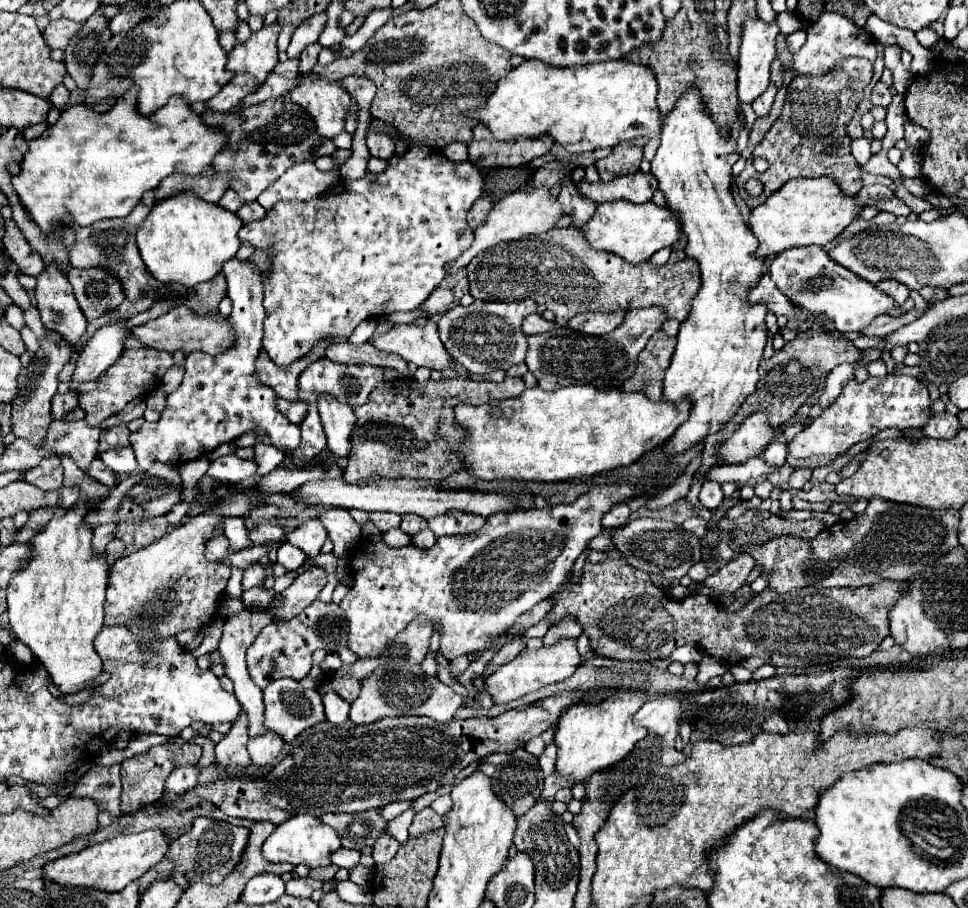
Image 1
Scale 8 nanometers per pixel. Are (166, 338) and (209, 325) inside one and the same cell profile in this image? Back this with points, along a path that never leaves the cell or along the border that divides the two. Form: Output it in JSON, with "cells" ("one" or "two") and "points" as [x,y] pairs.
{"cells":"one","points":[[187,333]]}

